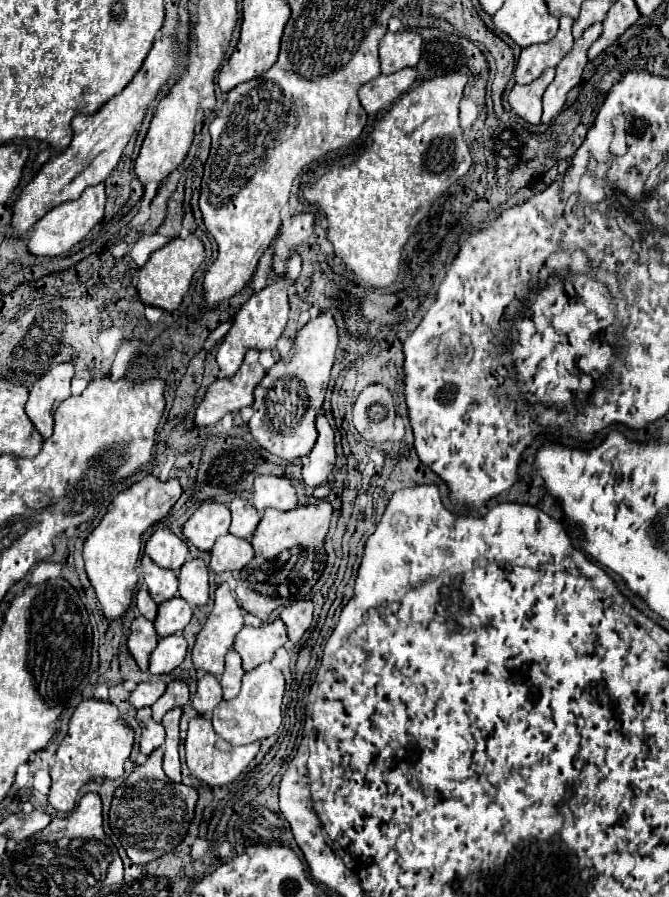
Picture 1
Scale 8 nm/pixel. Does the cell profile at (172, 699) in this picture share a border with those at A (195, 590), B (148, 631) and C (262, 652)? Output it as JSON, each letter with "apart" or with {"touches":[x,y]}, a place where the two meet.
{"A":"apart","B":"apart","C":"apart"}

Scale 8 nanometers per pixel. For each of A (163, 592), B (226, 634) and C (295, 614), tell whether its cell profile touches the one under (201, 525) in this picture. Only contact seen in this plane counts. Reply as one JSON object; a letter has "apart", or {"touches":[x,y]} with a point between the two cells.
{"A":"apart","B":"apart","C":"apart"}

